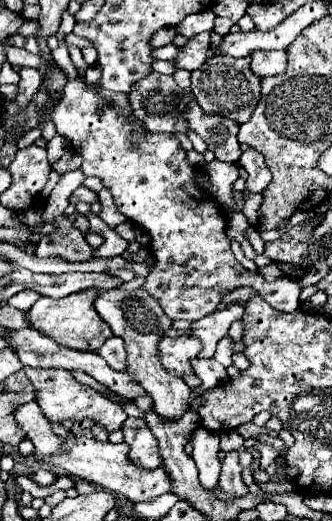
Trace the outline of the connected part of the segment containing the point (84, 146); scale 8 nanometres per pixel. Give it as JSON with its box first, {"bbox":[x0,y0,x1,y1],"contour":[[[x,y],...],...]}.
{"bbox":[51,78,301,321],"contour":[[[84,78],[68,80],[64,87],[61,105],[55,105],[51,113],[51,121],[57,127],[57,133],[66,137],[73,151],[83,157],[81,169],[85,175],[95,175],[103,181],[105,187],[111,189],[117,209],[131,219],[141,229],[147,229],[151,235],[151,253],[155,257],[155,265],[147,275],[147,283],[143,285],[163,307],[169,319],[187,319],[197,321],[215,311],[217,303],[223,297],[223,291],[237,289],[249,285],[259,291],[259,295],[277,311],[297,311],[299,309],[299,293],[301,285],[297,279],[289,275],[281,275],[275,281],[265,281],[259,271],[245,269],[231,253],[229,241],[225,241],[223,229],[223,213],[219,213],[217,205],[209,201],[209,195],[201,191],[193,183],[193,167],[187,161],[187,155],[175,135],[167,133],[147,133],[143,137],[143,126],[132,123],[123,117],[113,106],[109,98],[88,90]]]}

